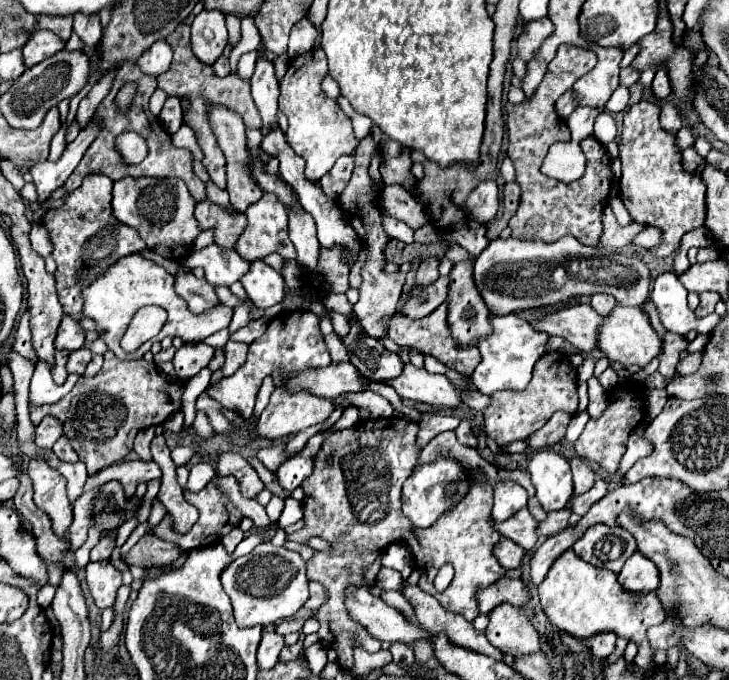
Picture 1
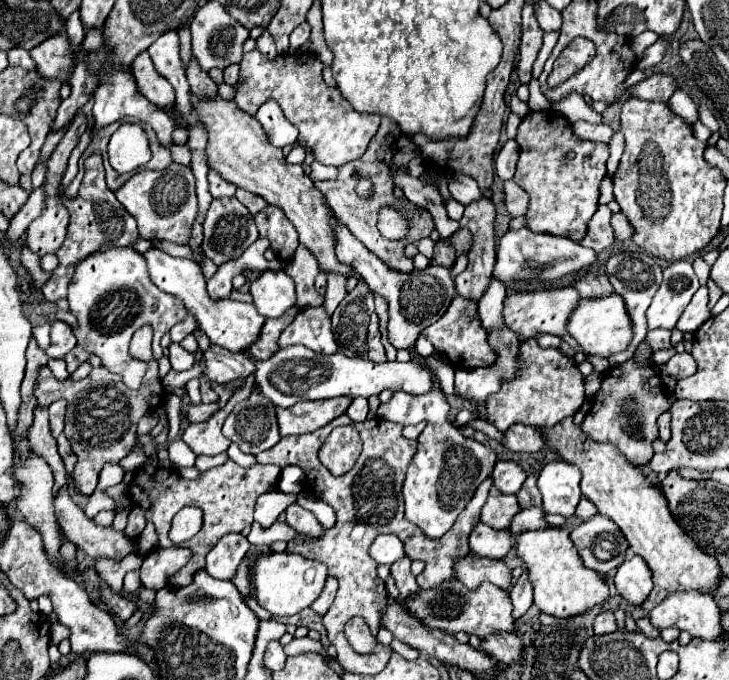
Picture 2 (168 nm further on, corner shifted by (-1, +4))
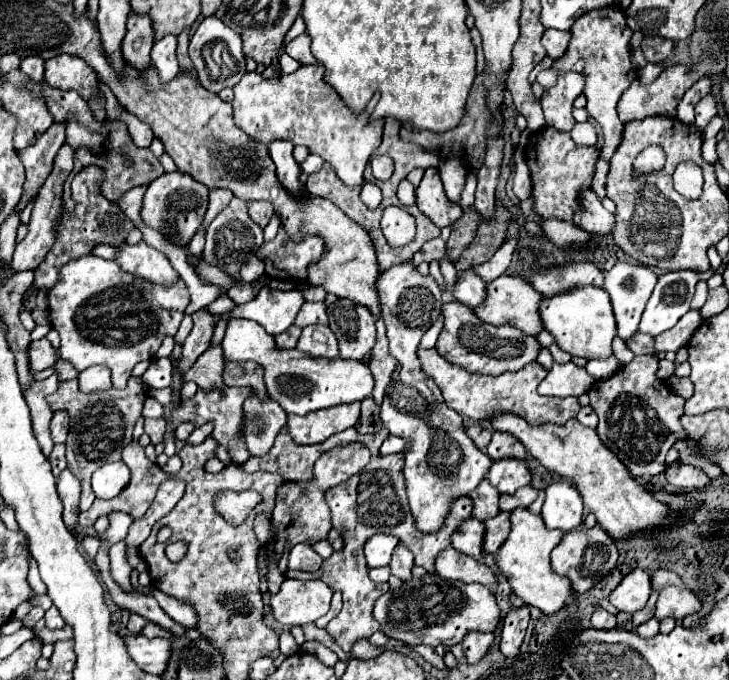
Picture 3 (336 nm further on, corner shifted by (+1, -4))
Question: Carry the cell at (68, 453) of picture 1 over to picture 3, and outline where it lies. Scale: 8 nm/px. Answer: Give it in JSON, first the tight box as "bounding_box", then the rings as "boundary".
{"bounding_box":[49,445,67,477],"boundary":[[[55,445],[51,455],[49,455],[49,461],[51,461],[51,467],[53,467],[53,475],[57,477],[59,471],[63,471],[67,467],[67,463],[65,463],[65,445]]]}

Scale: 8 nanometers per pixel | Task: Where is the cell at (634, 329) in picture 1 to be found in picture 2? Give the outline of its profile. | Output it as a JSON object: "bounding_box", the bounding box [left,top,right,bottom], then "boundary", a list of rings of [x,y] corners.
{"bounding_box":[567,293,633,357],"boundary":[[[617,293],[601,297],[601,299],[581,299],[577,311],[573,311],[573,315],[569,317],[567,331],[571,337],[577,339],[577,343],[587,353],[599,355],[599,357],[609,357],[609,355],[621,353],[633,341],[633,323],[627,313],[625,301]]]}

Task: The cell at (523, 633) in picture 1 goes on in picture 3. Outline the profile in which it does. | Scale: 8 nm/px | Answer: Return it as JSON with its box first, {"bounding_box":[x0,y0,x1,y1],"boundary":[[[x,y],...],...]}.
{"bounding_box":[373,575,499,647],"boundary":[[[423,575],[423,577],[411,577],[409,581],[405,581],[399,589],[395,591],[387,591],[383,593],[373,607],[373,617],[379,621],[381,631],[397,641],[403,641],[407,645],[429,645],[429,647],[437,647],[437,645],[445,645],[451,647],[455,643],[461,643],[463,637],[469,631],[493,631],[499,623],[499,607],[497,601],[493,597],[493,593],[479,583],[463,583],[463,581],[447,581],[439,575]]]}

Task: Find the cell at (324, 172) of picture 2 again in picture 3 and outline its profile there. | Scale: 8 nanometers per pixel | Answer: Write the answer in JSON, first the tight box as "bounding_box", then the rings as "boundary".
{"bounding_box":[301,155,323,175],"boundary":[[[309,155],[309,157],[301,163],[301,169],[303,169],[303,173],[307,173],[307,175],[319,171],[319,167],[323,167],[323,159],[319,159],[317,155]]]}

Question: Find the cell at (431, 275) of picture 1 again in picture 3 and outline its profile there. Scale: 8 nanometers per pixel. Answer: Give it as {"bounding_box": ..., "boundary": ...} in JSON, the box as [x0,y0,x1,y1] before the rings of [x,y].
{"bounding_box":[447,207,483,261],"boundary":[[[471,207],[469,211],[465,211],[451,227],[451,237],[447,241],[447,257],[451,257],[451,261],[457,261],[463,253],[463,249],[469,247],[469,243],[475,237],[477,227],[481,225],[483,217]]]}

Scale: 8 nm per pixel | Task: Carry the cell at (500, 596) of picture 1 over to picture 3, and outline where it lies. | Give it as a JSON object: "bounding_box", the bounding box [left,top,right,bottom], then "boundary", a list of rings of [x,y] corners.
{"bounding_box":[435,547,497,587],"boundary":[[[445,547],[435,559],[435,573],[443,575],[443,579],[459,579],[467,583],[481,583],[485,587],[497,585],[495,573],[481,561],[455,551],[453,547]]]}

